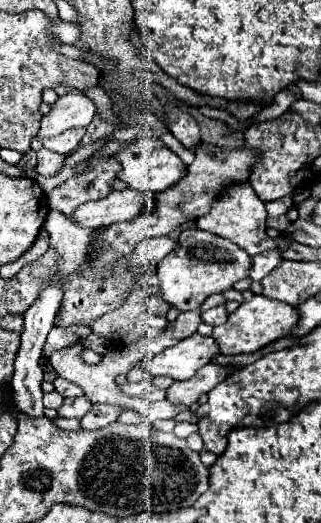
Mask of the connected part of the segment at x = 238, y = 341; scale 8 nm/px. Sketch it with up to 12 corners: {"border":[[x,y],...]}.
{"border":[[245,300],[213,328],[223,356],[251,354],[289,334],[293,306]]}

